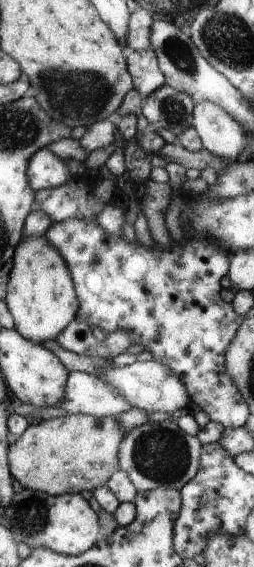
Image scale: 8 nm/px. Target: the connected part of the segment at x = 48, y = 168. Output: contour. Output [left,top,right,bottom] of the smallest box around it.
[28,147,71,192]

